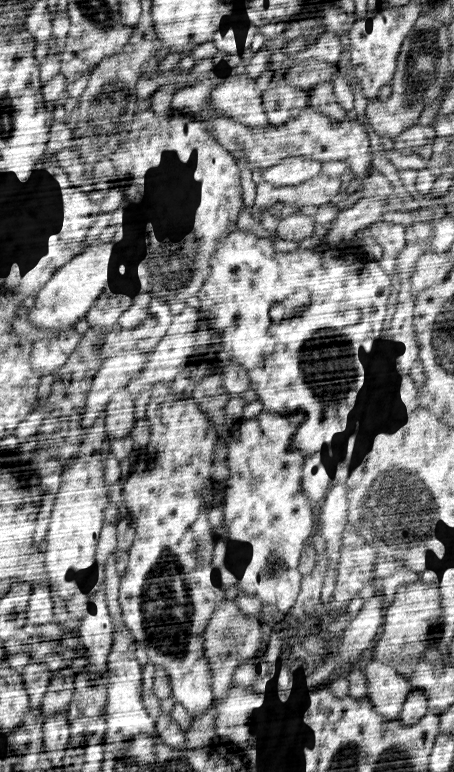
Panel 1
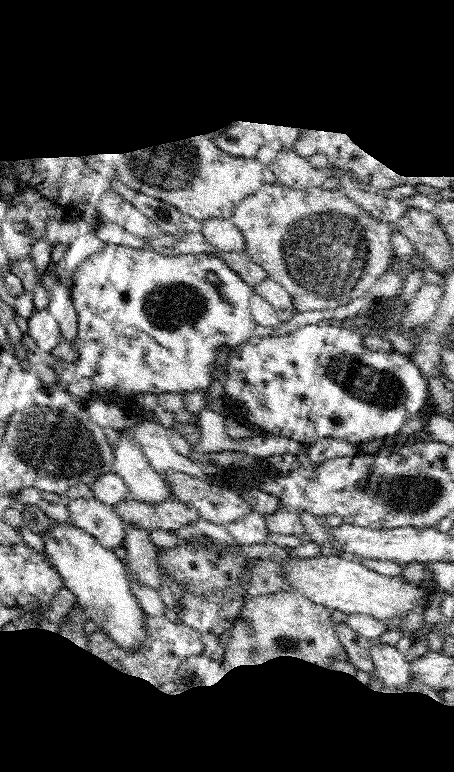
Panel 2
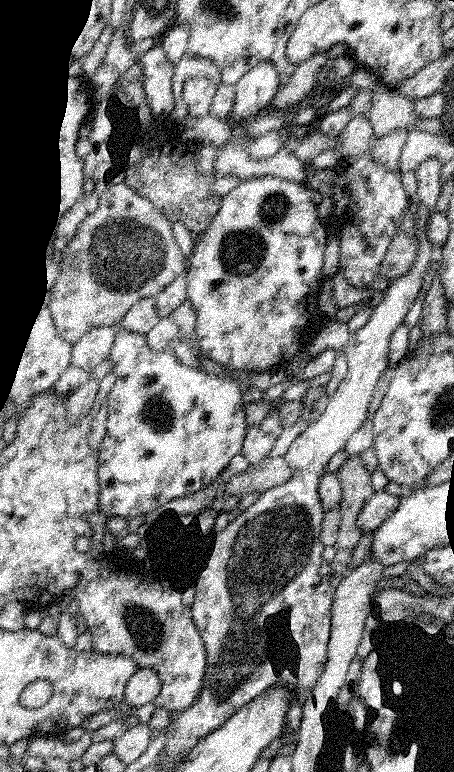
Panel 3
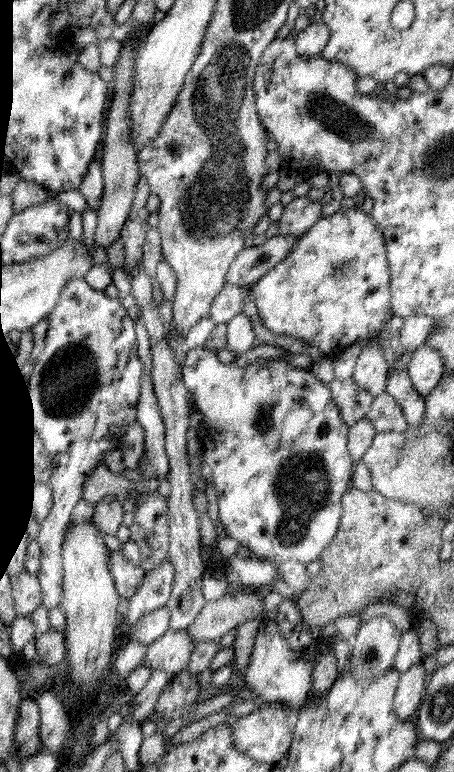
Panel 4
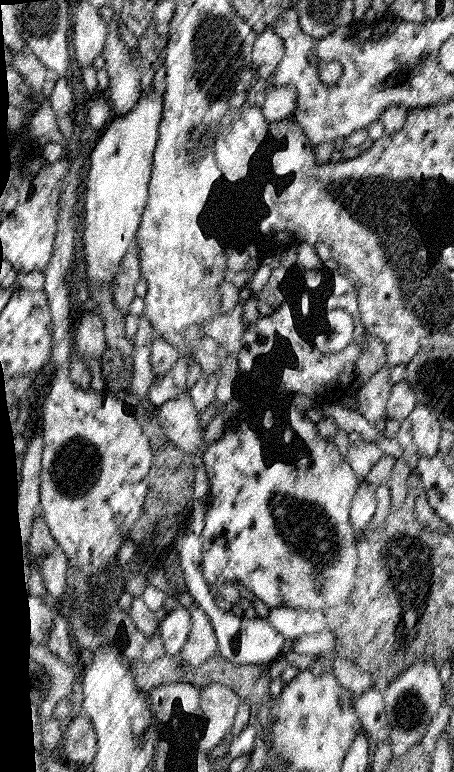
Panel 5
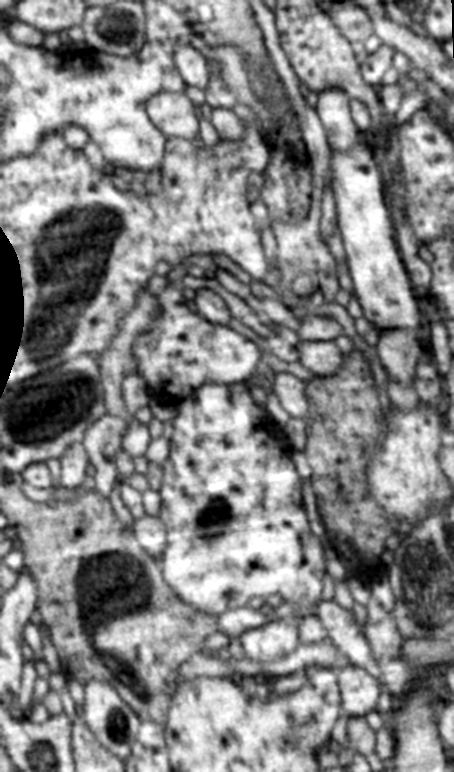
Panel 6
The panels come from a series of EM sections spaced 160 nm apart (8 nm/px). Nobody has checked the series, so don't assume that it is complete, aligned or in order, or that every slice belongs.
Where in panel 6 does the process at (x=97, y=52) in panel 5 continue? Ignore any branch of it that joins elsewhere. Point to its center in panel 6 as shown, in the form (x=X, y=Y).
(x=354, y=23)

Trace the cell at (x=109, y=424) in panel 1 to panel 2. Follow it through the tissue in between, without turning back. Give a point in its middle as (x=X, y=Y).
(x=170, y=514)

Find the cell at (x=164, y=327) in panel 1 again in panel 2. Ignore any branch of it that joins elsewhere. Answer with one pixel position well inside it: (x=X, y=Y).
(x=141, y=556)

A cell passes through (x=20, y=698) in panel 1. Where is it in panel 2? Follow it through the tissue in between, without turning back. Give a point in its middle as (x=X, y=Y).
(x=437, y=670)

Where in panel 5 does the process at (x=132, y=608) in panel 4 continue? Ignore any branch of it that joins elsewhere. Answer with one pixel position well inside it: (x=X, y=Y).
(x=202, y=645)

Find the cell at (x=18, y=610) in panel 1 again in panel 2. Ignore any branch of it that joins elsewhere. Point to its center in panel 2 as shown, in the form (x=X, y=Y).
(x=393, y=670)

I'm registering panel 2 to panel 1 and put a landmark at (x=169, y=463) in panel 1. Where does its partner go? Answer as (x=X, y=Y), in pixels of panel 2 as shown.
(x=259, y=476)

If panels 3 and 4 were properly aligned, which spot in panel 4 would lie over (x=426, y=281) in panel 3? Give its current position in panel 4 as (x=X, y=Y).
(x=119, y=504)

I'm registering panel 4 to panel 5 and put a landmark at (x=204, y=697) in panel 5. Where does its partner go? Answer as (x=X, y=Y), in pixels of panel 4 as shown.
(x=171, y=619)

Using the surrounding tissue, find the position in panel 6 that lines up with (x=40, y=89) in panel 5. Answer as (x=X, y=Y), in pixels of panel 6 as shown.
(x=416, y=74)

